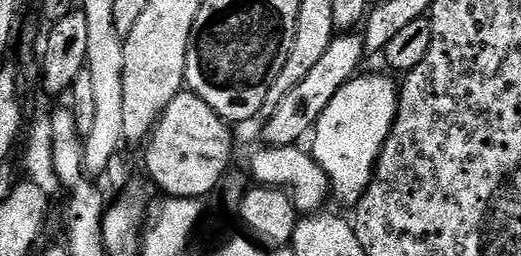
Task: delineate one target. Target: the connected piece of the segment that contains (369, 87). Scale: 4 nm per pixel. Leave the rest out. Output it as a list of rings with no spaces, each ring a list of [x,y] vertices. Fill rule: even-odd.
[[[359,74],[342,87],[332,102],[328,102],[328,110],[320,114],[318,124],[314,127],[314,161],[330,180],[333,195],[342,196],[343,202],[350,206],[357,205],[362,193],[374,179],[378,155],[382,153],[382,147],[398,117],[399,95],[399,85],[393,84],[388,77]]]

